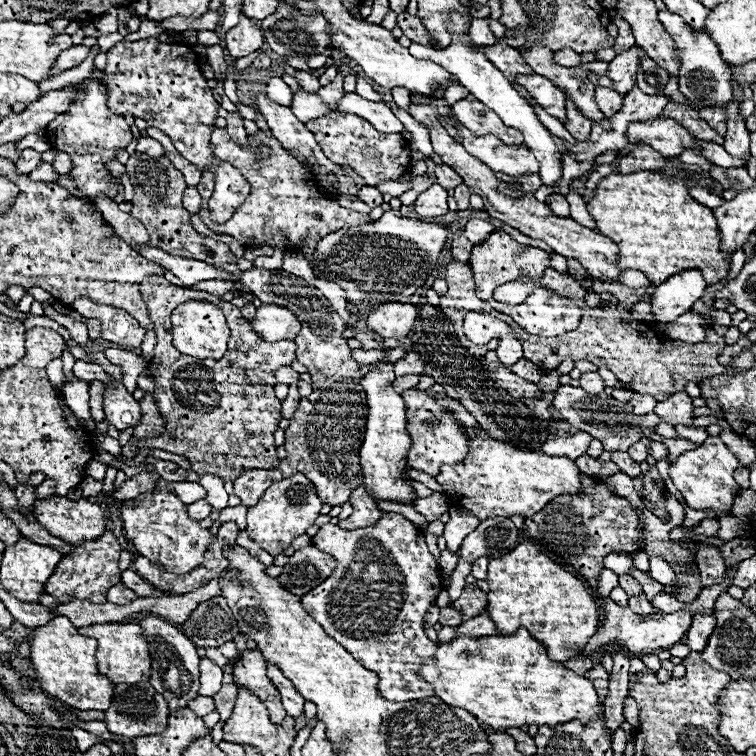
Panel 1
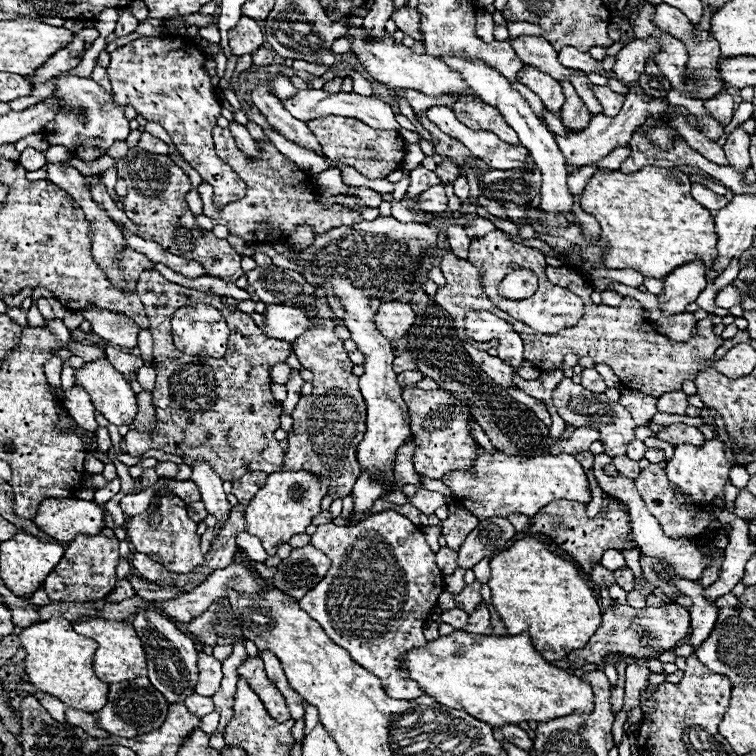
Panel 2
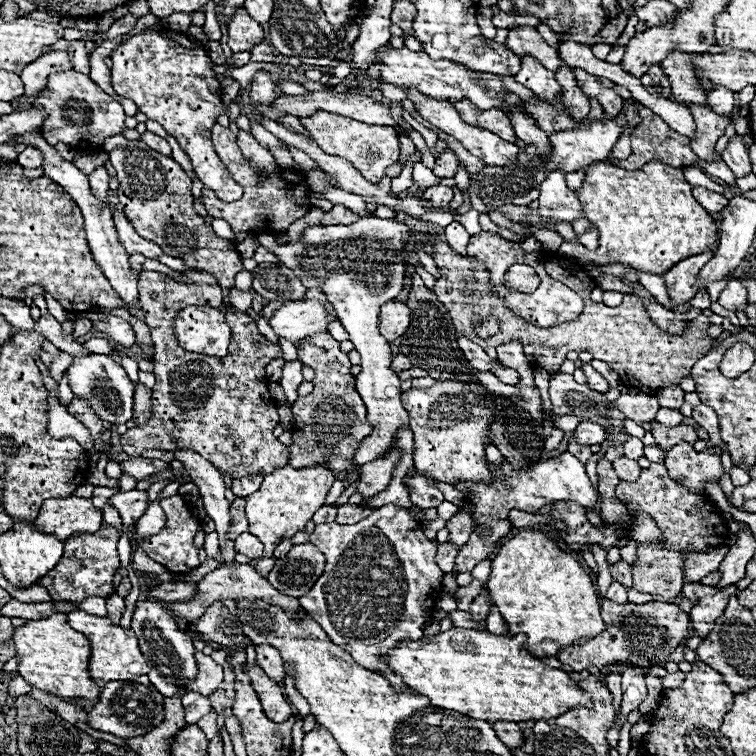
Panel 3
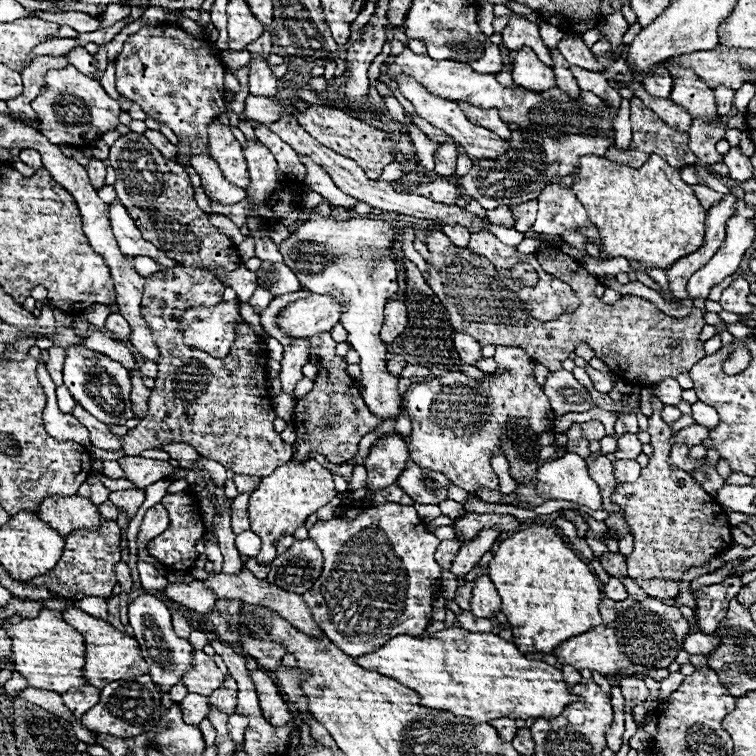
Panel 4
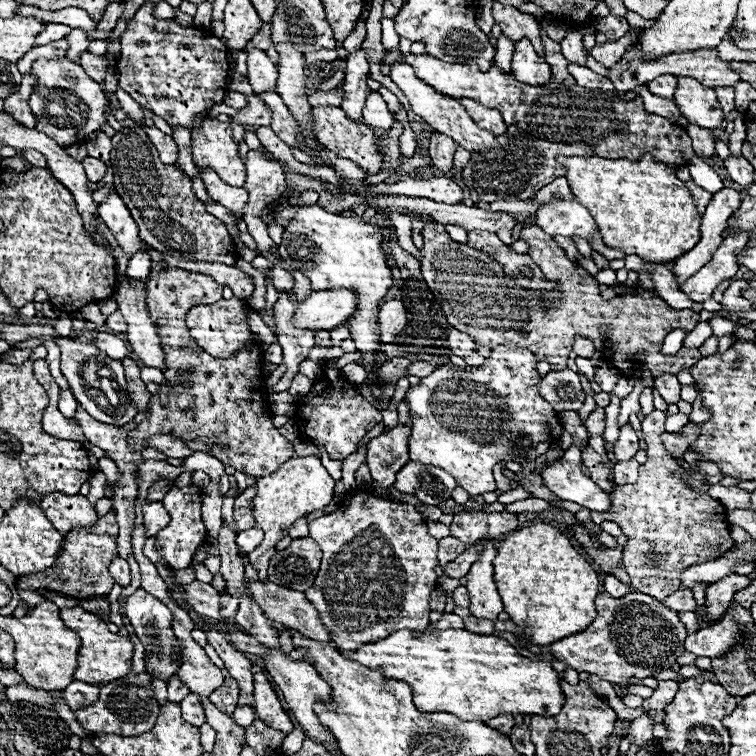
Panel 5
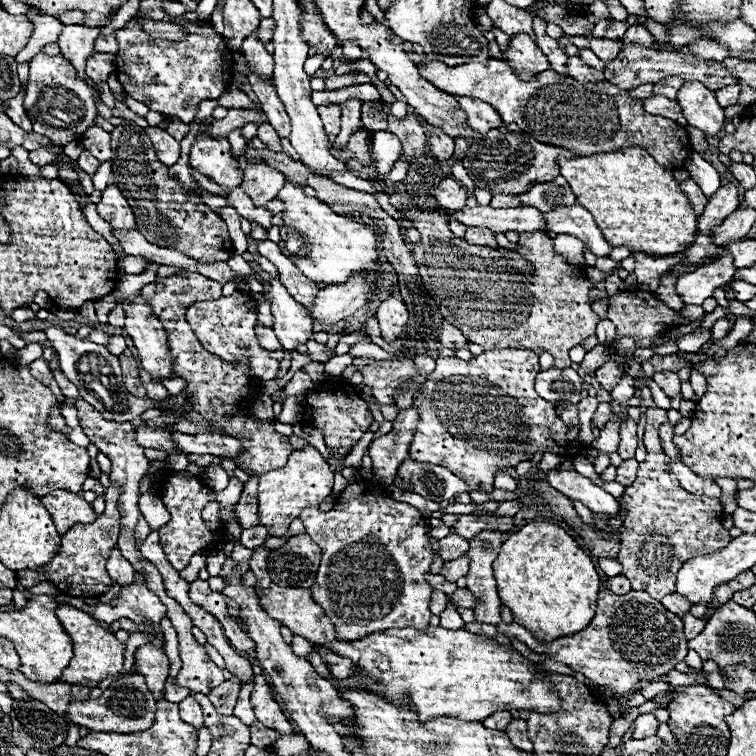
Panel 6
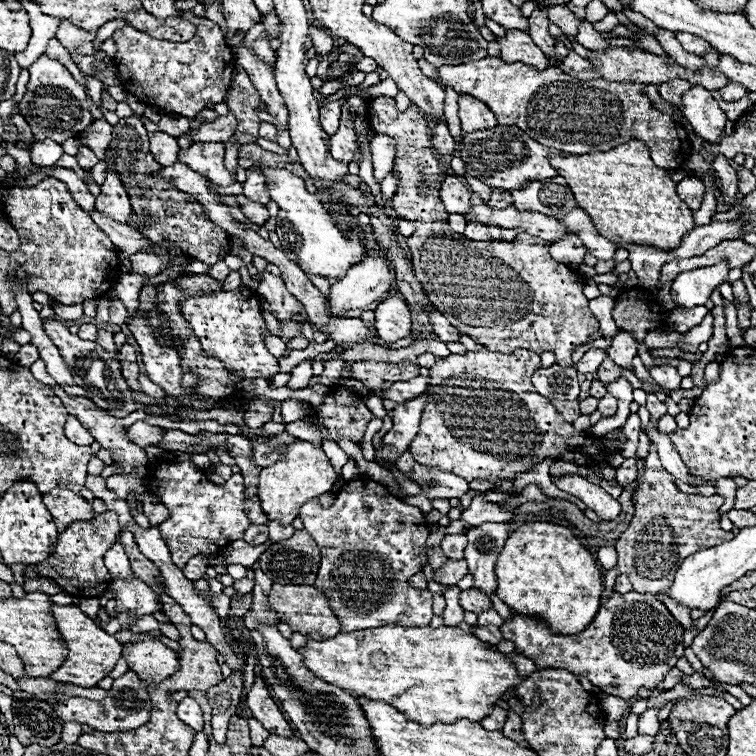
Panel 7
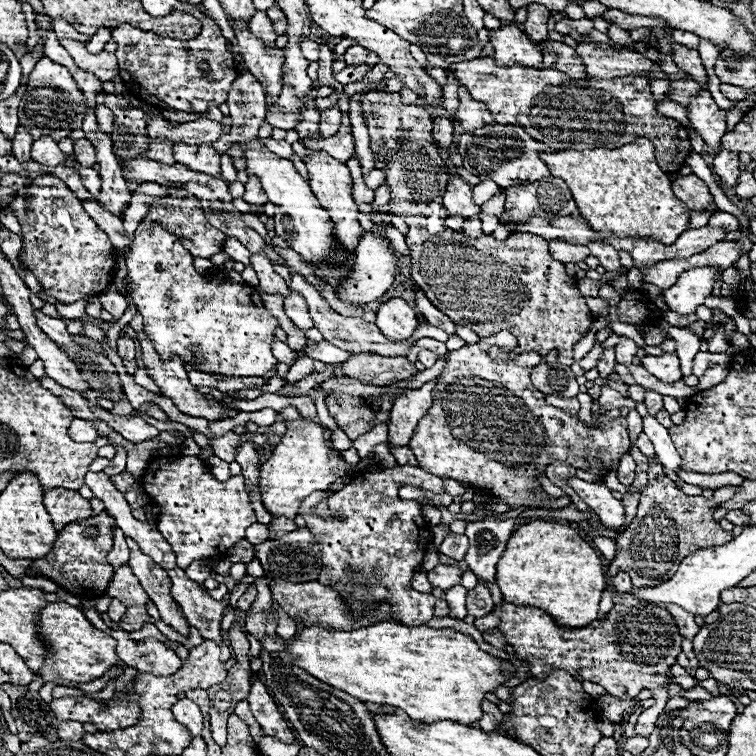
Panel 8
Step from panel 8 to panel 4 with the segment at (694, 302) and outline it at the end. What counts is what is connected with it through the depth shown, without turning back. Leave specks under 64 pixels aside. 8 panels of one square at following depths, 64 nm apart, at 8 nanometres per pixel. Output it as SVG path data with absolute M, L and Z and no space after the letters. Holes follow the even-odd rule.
M738 198L734 202L734 214L726 220L726 240L722 242L718 252L712 256L712 260L704 268L700 268L688 280L688 294L690 294L690 298L708 298L708 292L710 292L712 286L720 284L726 276L732 276L738 270L742 256L746 254L746 250L752 246L752 240L754 240L752 218L754 218L754 206L748 206L742 198Z

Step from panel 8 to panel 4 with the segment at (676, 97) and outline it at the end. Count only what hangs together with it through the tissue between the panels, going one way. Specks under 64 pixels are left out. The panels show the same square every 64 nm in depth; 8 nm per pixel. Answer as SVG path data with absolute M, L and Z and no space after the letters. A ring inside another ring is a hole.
M654 68L654 72L650 76L646 76L642 84L648 94L652 94L656 98L668 98L670 90L672 90L672 76L664 68Z

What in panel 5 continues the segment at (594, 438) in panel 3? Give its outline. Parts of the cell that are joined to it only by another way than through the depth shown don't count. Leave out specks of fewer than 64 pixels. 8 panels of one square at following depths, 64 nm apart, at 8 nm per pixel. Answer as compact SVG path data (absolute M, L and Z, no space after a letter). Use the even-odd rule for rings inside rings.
M596 408L588 416L588 420L584 422L584 426L586 426L586 430L588 430L590 436L602 436L604 434L604 410L602 408Z

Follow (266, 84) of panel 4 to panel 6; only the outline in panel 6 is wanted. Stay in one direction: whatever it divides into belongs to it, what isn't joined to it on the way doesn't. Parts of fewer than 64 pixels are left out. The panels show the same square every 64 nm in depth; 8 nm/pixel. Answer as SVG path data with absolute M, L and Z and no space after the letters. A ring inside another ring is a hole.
M256 32L244 40L242 52L246 54L246 60L248 60L248 66L252 68L252 72L254 72L260 80L270 82L270 80L272 80L274 60L272 60L272 56L266 52L266 48L256 40Z

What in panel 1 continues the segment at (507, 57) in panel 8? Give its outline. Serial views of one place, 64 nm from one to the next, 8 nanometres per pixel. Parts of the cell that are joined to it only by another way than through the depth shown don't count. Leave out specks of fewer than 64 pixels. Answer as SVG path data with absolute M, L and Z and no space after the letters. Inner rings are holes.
M532 74L532 76L516 76L516 84L524 86L530 96L554 118L558 118L562 124L566 124L566 112L564 112L564 102L566 96L556 88L550 80L544 80L544 76Z

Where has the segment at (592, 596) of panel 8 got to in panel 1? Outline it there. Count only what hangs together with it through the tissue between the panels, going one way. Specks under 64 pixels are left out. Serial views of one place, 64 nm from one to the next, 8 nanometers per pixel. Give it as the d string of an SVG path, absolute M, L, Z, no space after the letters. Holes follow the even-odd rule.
M520 544L508 556L500 556L490 560L488 578L488 616L496 624L500 634L514 634L518 628L526 628L536 640L540 640L548 648L548 658L566 662L580 654L588 640L594 636L598 628L598 608L594 598L588 594L588 588L574 574L562 570L548 556L544 556L534 544Z

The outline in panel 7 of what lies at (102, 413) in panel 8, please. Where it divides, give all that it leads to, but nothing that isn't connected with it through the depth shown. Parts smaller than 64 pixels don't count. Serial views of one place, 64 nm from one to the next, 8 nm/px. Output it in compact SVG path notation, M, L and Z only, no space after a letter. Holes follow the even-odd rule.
M138 420L138 422L134 422L134 424L128 428L128 438L134 440L136 444L140 444L142 448L146 448L146 446L160 446L164 432L166 432L164 428L150 426L148 422Z

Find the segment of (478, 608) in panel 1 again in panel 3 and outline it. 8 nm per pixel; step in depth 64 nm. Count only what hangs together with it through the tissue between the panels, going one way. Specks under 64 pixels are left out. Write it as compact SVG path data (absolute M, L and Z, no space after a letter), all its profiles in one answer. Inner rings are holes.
M472 580L468 586L460 586L454 594L454 600L458 602L458 608L464 608L468 612L470 604L474 602L474 598L480 590L482 590L482 582L478 582L478 580Z

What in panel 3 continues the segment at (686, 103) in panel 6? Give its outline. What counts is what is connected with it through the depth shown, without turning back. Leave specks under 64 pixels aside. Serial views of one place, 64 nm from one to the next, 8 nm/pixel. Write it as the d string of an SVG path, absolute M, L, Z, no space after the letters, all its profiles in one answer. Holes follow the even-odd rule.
M672 50L662 62L660 62L664 74L668 76L672 84L672 94L680 98L682 102L694 102L694 104L706 104L706 92L700 90L698 78L694 76L694 66L690 62L690 54Z

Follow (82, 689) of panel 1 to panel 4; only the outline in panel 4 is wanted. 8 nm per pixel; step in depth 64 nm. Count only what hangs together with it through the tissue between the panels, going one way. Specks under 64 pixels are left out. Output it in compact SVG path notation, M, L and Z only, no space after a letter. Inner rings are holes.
M44 608L38 618L24 618L18 624L6 622L4 628L8 630L8 634L12 638L12 652L14 652L12 660L14 660L16 672L20 672L32 688L42 688L42 690L50 690L50 692L56 692L56 694L66 694L70 688L82 688L82 686L88 684L84 680L84 656L86 656L84 654L86 652L84 636L80 636L80 632L76 632L70 624L64 622L62 612Z

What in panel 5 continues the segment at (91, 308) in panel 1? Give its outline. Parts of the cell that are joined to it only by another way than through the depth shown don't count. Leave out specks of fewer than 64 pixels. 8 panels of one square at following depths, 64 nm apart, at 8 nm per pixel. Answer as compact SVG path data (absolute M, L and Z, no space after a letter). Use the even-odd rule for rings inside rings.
M118 310L106 318L106 326L112 332L126 332L126 322L124 322L124 318L122 318L122 314Z

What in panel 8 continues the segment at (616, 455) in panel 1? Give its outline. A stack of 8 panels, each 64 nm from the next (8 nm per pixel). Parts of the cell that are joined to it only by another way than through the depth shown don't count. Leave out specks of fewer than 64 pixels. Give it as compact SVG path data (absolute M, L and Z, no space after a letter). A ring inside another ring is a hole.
M624 454L620 458L620 466L618 466L618 480L624 486L630 486L634 482L634 470L636 470L636 464L634 464L632 456L630 454Z

